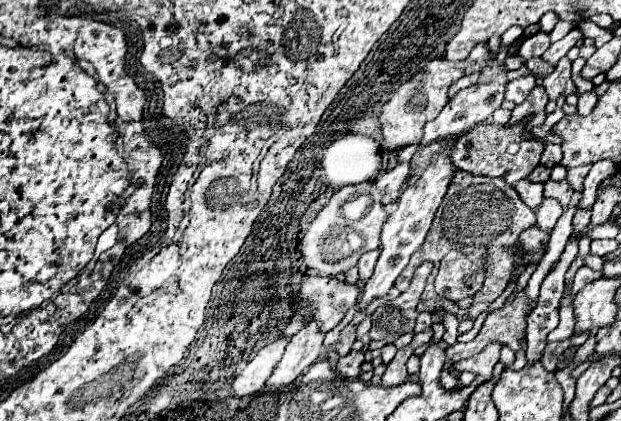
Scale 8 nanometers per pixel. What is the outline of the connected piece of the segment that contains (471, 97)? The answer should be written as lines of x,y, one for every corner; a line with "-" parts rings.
489,58
487,66
481,70
481,84
475,84
475,86
469,86
469,88
457,92
457,94
447,102
447,106
439,112
439,116
437,116
435,120
431,120
431,122
425,124
425,128
423,128
423,138
421,138
421,142
419,142
419,148
431,144
433,140
443,140
443,138
447,138
449,134
461,134
461,132
477,126
479,122
485,122
485,120
501,106
501,102
503,102
503,88
505,88
505,84
507,84
507,78
501,76
501,78
495,80
495,82
485,82
485,80
493,80
493,78
497,78
499,74
505,74
505,72
507,72
505,66
497,66
495,58

